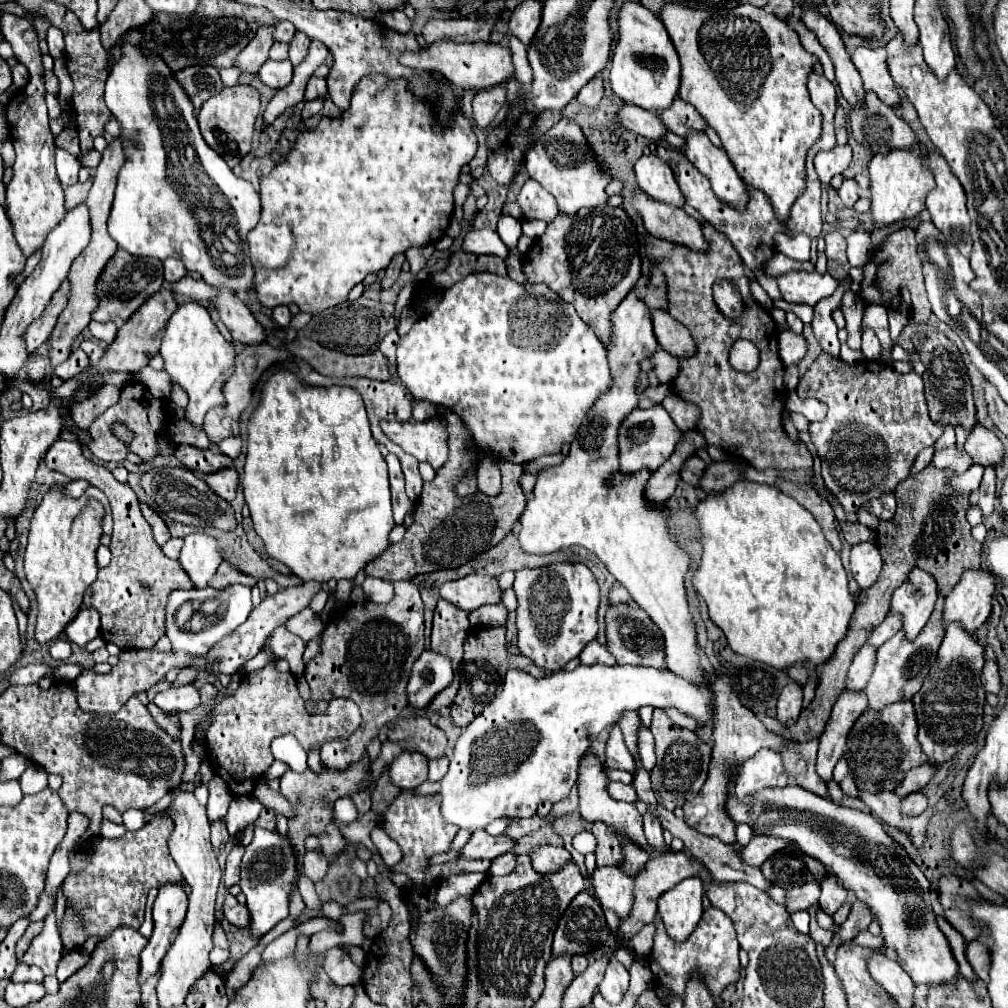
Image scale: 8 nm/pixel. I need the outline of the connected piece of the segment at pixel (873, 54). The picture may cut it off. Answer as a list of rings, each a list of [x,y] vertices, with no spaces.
[[[859,46],[851,54],[851,62],[859,70],[859,74],[863,78],[863,86],[867,90],[875,92],[881,98],[881,102],[889,102],[889,106],[899,102],[895,82],[885,66],[885,50],[883,48]]]

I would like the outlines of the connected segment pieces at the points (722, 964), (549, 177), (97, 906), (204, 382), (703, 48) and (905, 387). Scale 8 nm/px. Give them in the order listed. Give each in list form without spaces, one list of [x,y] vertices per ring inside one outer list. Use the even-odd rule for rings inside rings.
[[[713,906],[707,908],[703,912],[699,926],[685,942],[671,940],[661,918],[653,920],[653,924],[655,924],[655,944],[653,944],[653,950],[649,954],[651,960],[647,960],[647,962],[651,964],[653,980],[657,986],[671,990],[673,994],[677,994],[683,1000],[687,982],[695,976],[707,986],[707,990],[713,996],[721,994],[731,982],[739,980],[739,970],[741,970],[741,966],[739,966],[739,942],[737,942],[731,918],[725,912],[721,912],[719,908],[713,908]]]
[[[559,120],[551,130],[547,130],[545,136],[539,138],[535,146],[527,152],[525,166],[529,176],[535,178],[547,192],[555,196],[559,212],[575,214],[579,208],[593,208],[607,202],[605,186],[611,178],[599,170],[591,148],[575,122]]]
[[[155,818],[137,832],[127,832],[123,838],[109,840],[103,836],[91,838],[83,850],[87,866],[79,872],[67,874],[63,880],[65,906],[79,914],[87,936],[105,940],[113,930],[127,926],[139,930],[145,914],[145,900],[151,888],[181,882],[181,870],[169,854],[169,838],[173,834],[171,818]]]
[[[189,300],[179,304],[173,316],[169,318],[169,322],[173,324],[165,326],[163,330],[159,354],[165,360],[165,372],[171,376],[171,380],[189,394],[185,420],[199,428],[203,424],[205,412],[225,402],[221,394],[221,382],[229,378],[229,370],[233,368],[233,344],[229,344],[221,336],[207,308],[201,306],[199,302]]]
[[[669,2],[661,8],[661,22],[663,22],[671,42],[675,44],[679,60],[681,60],[681,88],[679,88],[681,98],[685,102],[693,104],[697,108],[697,112],[705,118],[705,122],[719,134],[719,138],[723,142],[723,148],[729,154],[729,158],[731,158],[737,174],[741,176],[741,180],[745,180],[753,188],[763,190],[771,198],[775,214],[779,218],[787,218],[789,208],[799,198],[799,194],[805,190],[805,156],[807,156],[809,148],[817,142],[817,138],[821,136],[821,112],[811,104],[809,92],[807,92],[807,76],[811,74],[811,68],[817,62],[817,58],[801,46],[797,32],[791,30],[791,26],[787,22],[781,22],[777,16],[765,12],[763,8],[755,8],[751,4],[743,4],[743,6],[737,6],[733,10],[723,10],[723,12],[709,12],[709,10],[705,12],[705,10],[691,10],[683,4],[677,4],[677,2]]]
[[[819,354],[799,382],[797,394],[827,404],[827,416],[811,424],[809,434],[821,458],[823,480],[845,512],[857,512],[871,498],[893,492],[909,476],[917,454],[943,434],[929,418],[921,376],[899,374],[877,360],[849,366],[841,358]]]

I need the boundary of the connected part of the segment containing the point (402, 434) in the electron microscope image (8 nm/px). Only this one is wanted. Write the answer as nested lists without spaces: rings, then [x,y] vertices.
[[[443,416],[431,418],[429,422],[381,422],[381,428],[405,452],[419,462],[429,462],[435,470],[439,470],[449,458],[449,432]]]

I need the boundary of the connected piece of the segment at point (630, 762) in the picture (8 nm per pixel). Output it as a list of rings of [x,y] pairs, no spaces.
[[[617,724],[609,732],[609,740],[605,744],[605,756],[607,756],[607,762],[605,762],[607,768],[627,770],[629,774],[637,772],[633,754],[629,752],[629,748],[627,748],[627,744],[623,740],[623,732],[621,732],[621,728]]]

